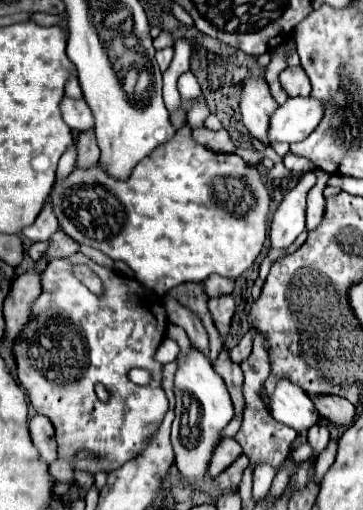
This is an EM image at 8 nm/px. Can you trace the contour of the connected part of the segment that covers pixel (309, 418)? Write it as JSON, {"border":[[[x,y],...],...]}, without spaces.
{"border":[[[286,379],[278,381],[270,401],[272,417],[296,431],[306,431],[320,421],[320,413],[316,411],[312,399]]]}

